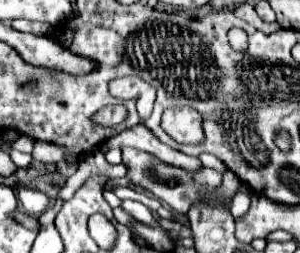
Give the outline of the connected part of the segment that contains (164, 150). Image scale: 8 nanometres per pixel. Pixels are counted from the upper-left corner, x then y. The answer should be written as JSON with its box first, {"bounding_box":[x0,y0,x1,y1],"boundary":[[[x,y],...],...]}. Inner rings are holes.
{"bounding_box":[104,123,200,171],"boundary":[[[138,123],[136,127],[132,129],[126,129],[122,133],[118,133],[116,137],[110,137],[104,141],[104,145],[108,149],[122,149],[122,147],[134,147],[134,149],[140,149],[140,151],[146,151],[146,153],[152,153],[156,157],[160,157],[160,161],[168,161],[172,165],[180,165],[182,169],[188,169],[188,171],[196,171],[200,169],[200,161],[196,157],[188,157],[168,145],[164,145],[146,125]]]}

